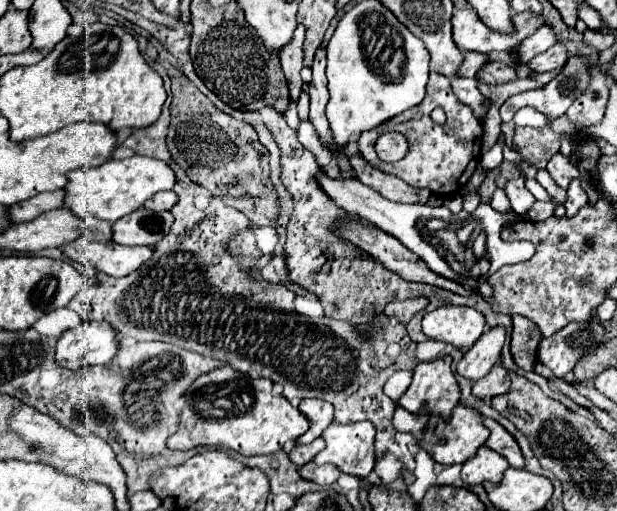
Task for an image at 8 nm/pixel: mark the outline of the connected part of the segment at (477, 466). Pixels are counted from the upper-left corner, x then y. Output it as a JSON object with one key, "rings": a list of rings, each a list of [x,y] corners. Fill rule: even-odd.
{"rings":[[[482,446],[474,458],[468,458],[462,464],[462,482],[468,486],[482,484],[486,480],[500,482],[506,468],[508,468],[508,462],[500,454]]]}

